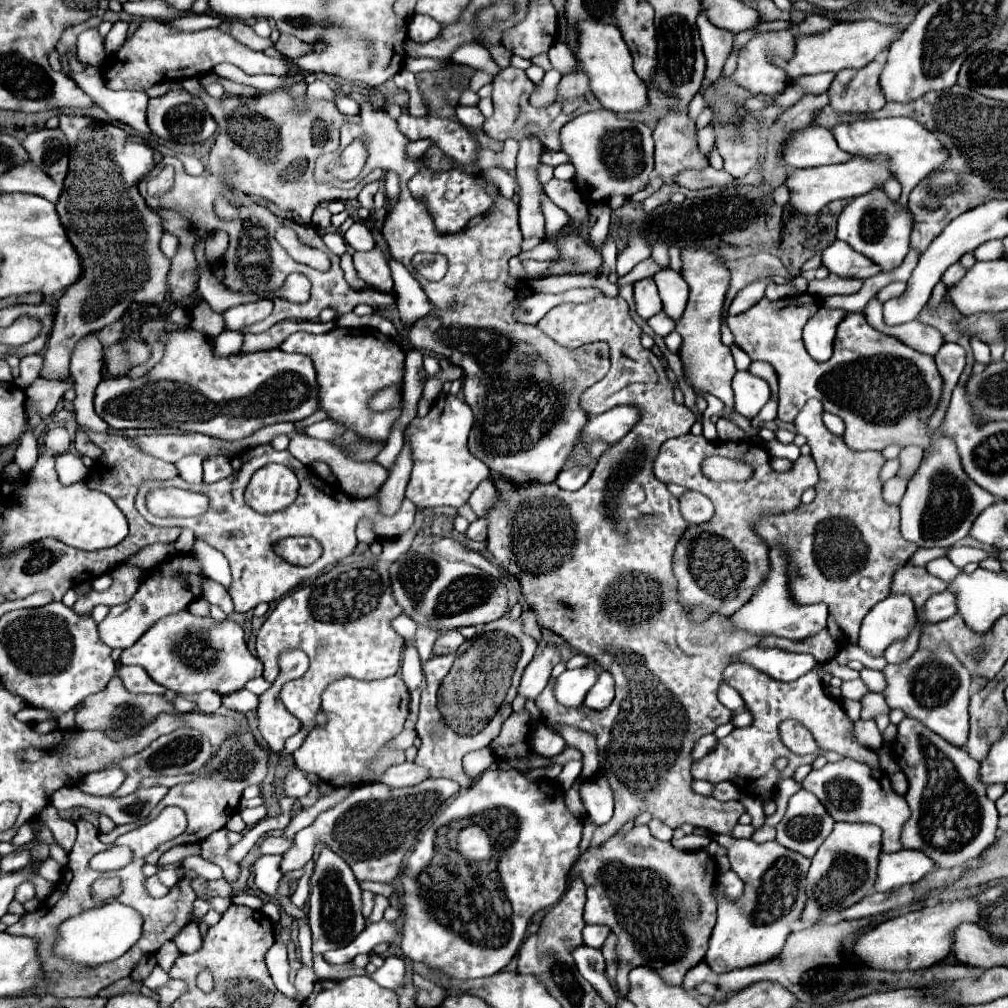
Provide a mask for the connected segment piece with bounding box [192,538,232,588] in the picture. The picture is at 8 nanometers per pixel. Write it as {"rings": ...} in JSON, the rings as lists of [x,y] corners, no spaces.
{"rings":[[[196,538],[194,546],[192,546],[192,556],[202,564],[202,570],[204,570],[204,574],[208,578],[220,582],[224,588],[230,588],[232,574],[230,574],[228,560],[224,558],[222,552],[218,552],[216,548],[212,548],[206,540]]]}

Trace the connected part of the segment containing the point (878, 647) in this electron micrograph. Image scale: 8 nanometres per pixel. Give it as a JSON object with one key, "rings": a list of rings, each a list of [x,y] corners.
{"rings":[[[890,594],[888,598],[884,598],[882,602],[878,602],[864,618],[862,628],[860,628],[860,638],[858,638],[858,646],[864,648],[868,654],[872,656],[884,656],[884,650],[898,640],[904,640],[916,626],[916,610],[914,604],[910,600],[910,596],[906,594]]]}

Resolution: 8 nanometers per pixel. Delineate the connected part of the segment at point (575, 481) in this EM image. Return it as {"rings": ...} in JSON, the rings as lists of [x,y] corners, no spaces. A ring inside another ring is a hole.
{"rings":[[[574,466],[574,468],[562,470],[556,478],[556,484],[562,490],[578,490],[580,486],[584,486],[584,482],[588,482],[590,474],[592,474],[590,466]]]}

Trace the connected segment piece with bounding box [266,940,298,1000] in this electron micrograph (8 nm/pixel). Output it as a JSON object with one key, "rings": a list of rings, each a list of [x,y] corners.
{"rings":[[[278,942],[266,952],[266,964],[268,964],[268,970],[270,970],[270,976],[276,984],[276,988],[288,996],[288,998],[296,998],[296,992],[294,992],[294,986],[290,984],[288,980],[288,974],[290,974],[290,966],[288,966],[288,954],[286,954],[286,944]]]}

